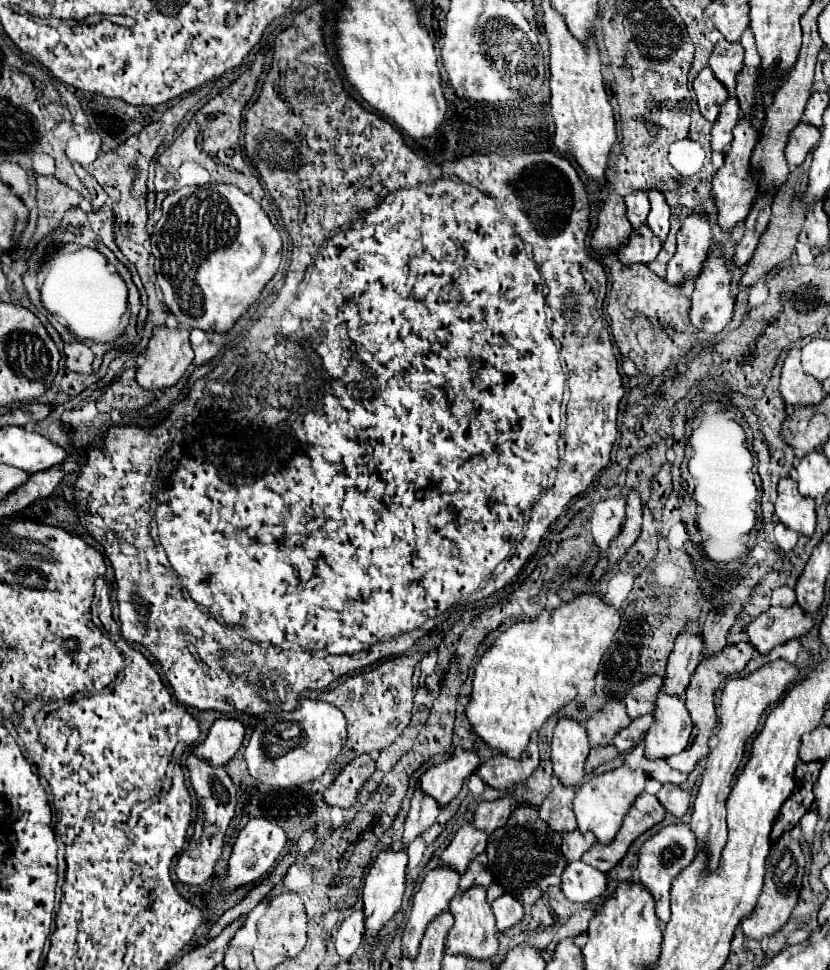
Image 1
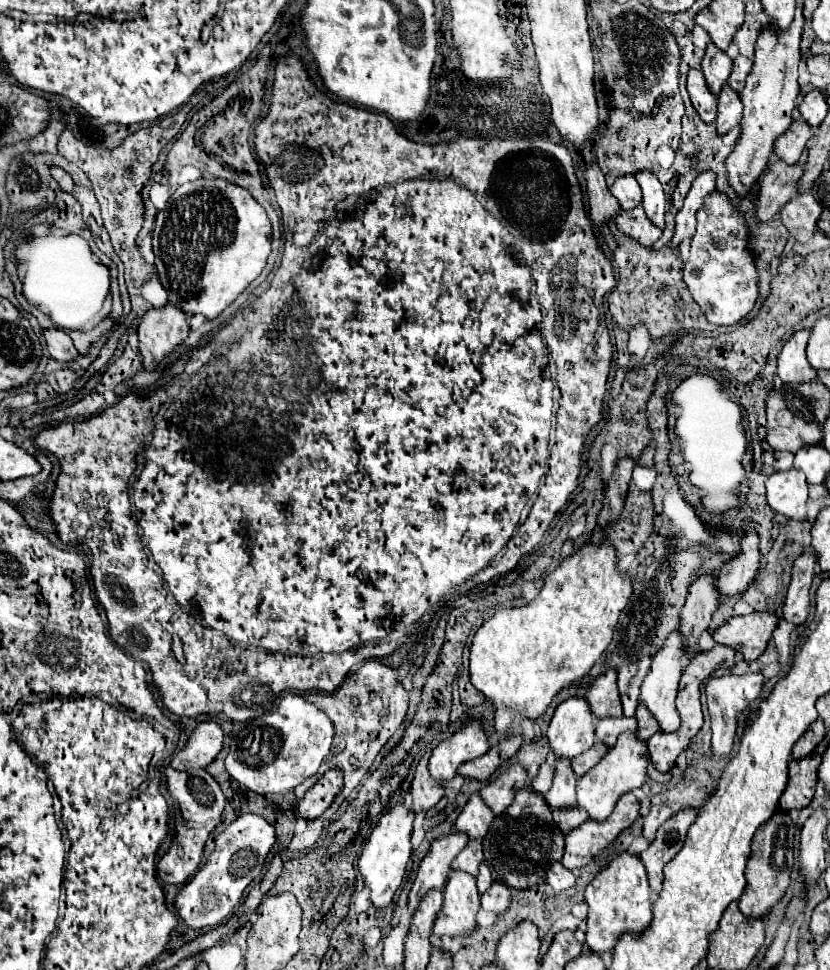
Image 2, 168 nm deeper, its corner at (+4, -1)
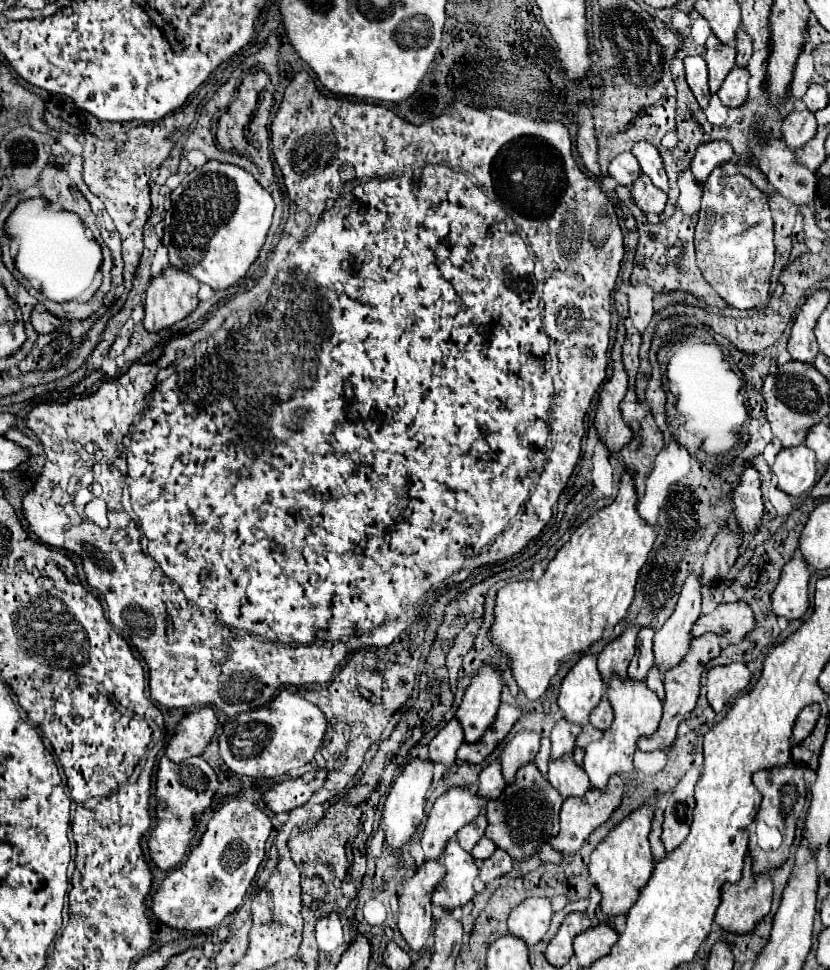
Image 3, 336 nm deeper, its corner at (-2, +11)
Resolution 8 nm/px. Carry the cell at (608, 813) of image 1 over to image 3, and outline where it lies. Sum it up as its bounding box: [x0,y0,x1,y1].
[582,678,662,792]

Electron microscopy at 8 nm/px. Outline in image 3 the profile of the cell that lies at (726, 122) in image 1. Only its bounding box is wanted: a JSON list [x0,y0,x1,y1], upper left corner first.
[716,66,748,108]

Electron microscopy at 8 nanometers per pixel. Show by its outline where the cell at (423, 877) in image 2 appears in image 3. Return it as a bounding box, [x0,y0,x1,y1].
[424,788,484,860]

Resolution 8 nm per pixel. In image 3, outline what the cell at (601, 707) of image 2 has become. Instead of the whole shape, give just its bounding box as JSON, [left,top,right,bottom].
[598,628,640,684]

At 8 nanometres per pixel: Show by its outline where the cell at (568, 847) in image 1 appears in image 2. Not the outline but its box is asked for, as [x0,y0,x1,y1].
[554,806,588,834]

